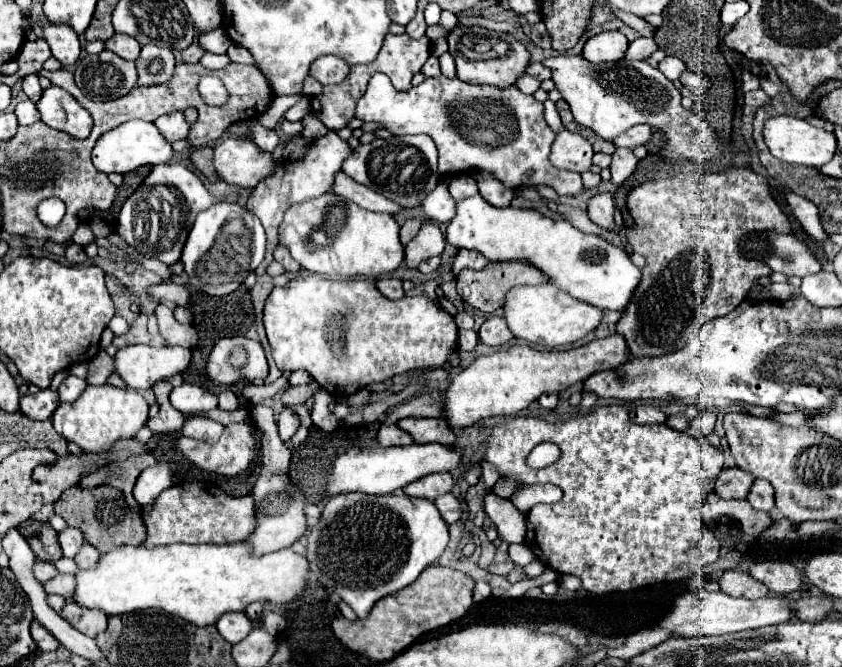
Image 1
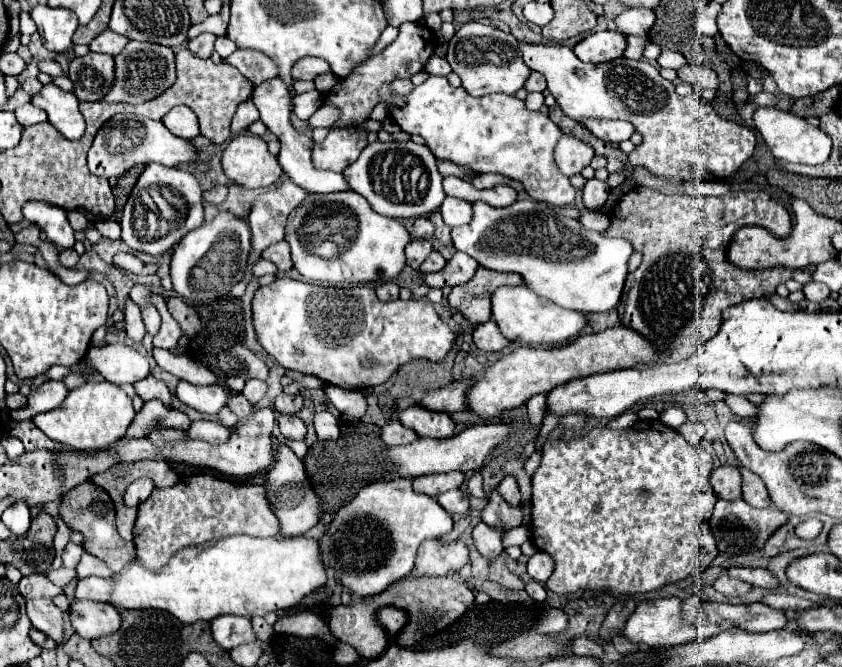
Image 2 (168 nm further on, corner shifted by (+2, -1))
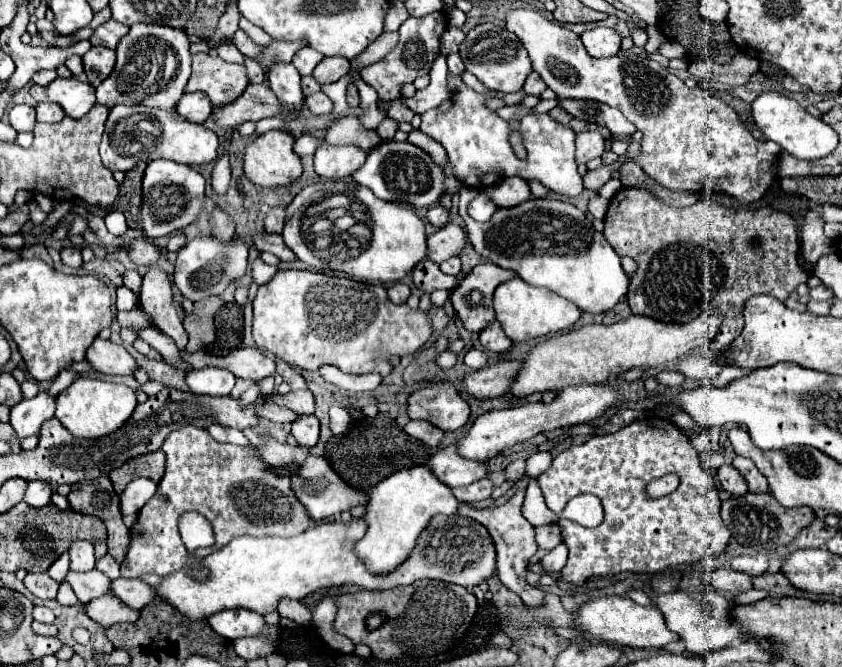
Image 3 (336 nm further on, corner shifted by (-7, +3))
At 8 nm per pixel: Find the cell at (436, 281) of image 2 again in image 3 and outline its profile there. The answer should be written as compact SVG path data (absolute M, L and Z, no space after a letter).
M422 260L414 268L414 284L422 292L434 292L434 290L454 290L458 286L458 276L444 274L436 262Z

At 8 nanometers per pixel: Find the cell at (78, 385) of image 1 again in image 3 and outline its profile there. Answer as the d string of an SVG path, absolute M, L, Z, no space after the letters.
M40 390L38 396L30 400L22 400L10 411L10 424L16 432L16 442L10 444L10 452L20 452L20 442L32 434L38 434L44 420L54 416L56 396L48 394L48 390Z

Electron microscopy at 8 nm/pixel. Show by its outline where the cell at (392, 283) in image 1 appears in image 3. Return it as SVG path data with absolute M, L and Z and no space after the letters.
M396 282L394 286L388 288L388 296L390 296L390 300L394 304L404 304L406 298L410 296L410 288L406 284L402 284L402 282Z

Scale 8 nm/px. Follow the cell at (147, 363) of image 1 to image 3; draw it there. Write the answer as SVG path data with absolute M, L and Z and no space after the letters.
M102 338L92 342L86 352L86 360L102 374L134 374L138 370L138 362L124 346Z

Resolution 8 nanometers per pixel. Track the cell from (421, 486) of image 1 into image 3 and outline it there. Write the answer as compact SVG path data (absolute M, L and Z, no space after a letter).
M454 446L440 448L428 462L432 474L436 474L438 480L444 480L448 488L466 486L486 476L486 464L466 460L456 454Z

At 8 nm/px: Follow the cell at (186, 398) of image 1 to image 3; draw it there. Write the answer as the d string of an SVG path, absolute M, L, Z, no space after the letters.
M212 366L202 370L192 370L186 374L186 384L194 394L230 396L234 382L236 382L236 376L232 372L212 368Z

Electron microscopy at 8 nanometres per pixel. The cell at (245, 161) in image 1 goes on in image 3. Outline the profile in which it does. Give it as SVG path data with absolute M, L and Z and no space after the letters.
M278 130L254 136L244 146L244 174L258 186L288 186L302 174L300 158L292 152L294 136Z

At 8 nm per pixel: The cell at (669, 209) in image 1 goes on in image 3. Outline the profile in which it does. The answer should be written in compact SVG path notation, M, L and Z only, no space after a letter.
M622 188L610 200L604 218L604 236L620 256L630 256L638 262L638 270L630 278L630 290L626 294L634 314L664 324L686 324L700 316L700 312L720 312L724 316L720 332L708 344L708 350L724 350L740 336L744 328L742 310L750 296L768 294L786 300L798 284L808 280L806 270L798 262L796 220L770 206L758 210L728 210L716 202L700 200L688 208L674 208L648 190Z

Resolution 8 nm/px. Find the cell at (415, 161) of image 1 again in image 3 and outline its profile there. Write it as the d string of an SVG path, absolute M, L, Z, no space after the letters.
M388 140L372 148L362 168L352 174L352 182L356 182L358 186L368 186L376 198L384 202L410 204L414 208L438 204L440 198L446 194L444 180L446 176L442 168L430 158L428 152L420 150L410 142L396 142L396 140Z

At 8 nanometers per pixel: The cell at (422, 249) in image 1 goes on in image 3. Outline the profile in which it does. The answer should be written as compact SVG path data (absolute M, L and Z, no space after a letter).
M448 224L438 232L434 232L432 236L428 236L426 258L436 264L442 264L450 256L460 254L460 250L464 248L464 242L466 242L464 230L458 224L452 224L452 226Z

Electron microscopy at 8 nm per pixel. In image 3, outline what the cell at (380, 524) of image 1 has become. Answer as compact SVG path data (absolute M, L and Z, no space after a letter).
M416 466L408 470L394 472L368 494L366 514L364 522L368 524L368 530L362 540L354 544L356 556L366 564L366 568L374 576L382 576L388 572L394 572L408 556L412 554L412 548L416 548L416 540L420 532L430 524L432 516L444 514L454 516L458 512L458 500L452 496L452 490L436 480L436 476L430 472L428 466Z

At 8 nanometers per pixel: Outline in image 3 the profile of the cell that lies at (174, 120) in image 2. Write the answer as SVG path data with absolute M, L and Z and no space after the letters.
M202 92L184 94L176 106L176 112L180 116L186 116L186 120L190 120L192 124L204 124L206 118L212 114L212 104Z

